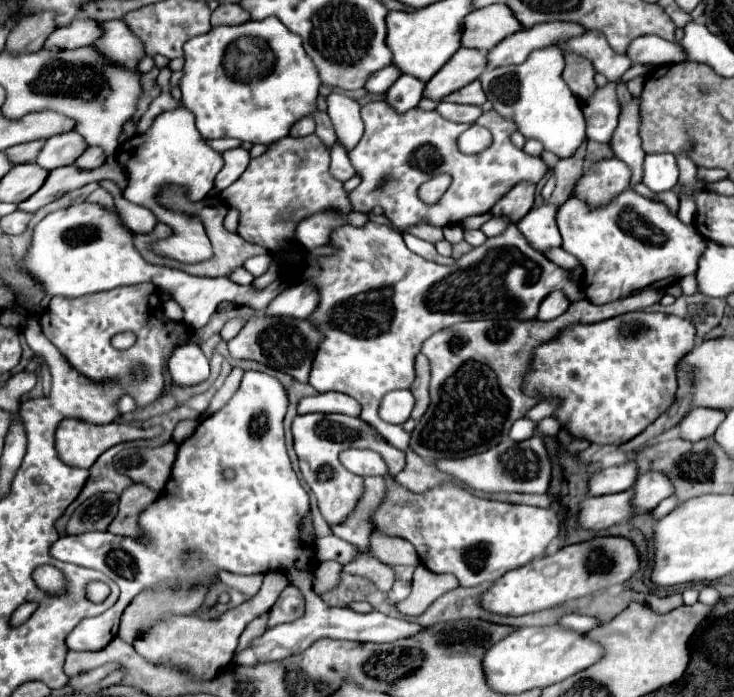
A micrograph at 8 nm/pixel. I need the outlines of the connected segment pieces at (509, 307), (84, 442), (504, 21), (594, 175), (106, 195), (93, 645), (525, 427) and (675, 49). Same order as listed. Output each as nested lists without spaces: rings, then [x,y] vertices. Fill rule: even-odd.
[[[316,134],[304,138],[286,136],[274,144],[270,150],[258,158],[252,158],[246,172],[228,186],[220,198],[226,200],[230,208],[240,212],[238,220],[238,234],[250,242],[266,248],[274,254],[280,262],[282,274],[290,278],[298,278],[298,282],[312,282],[318,290],[318,308],[312,312],[310,322],[322,334],[322,344],[312,362],[308,382],[318,392],[342,392],[354,396],[360,406],[360,418],[366,420],[370,426],[378,430],[382,438],[386,438],[396,448],[406,450],[410,434],[402,430],[402,426],[386,424],[378,418],[378,402],[390,390],[410,388],[414,380],[414,356],[420,352],[422,342],[432,336],[434,332],[448,328],[456,322],[466,320],[486,320],[486,318],[520,318],[530,320],[536,318],[540,302],[552,290],[562,290],[568,300],[584,298],[584,290],[578,282],[568,278],[568,270],[550,262],[544,254],[536,252],[524,236],[518,232],[516,224],[510,224],[502,234],[486,238],[486,242],[478,248],[472,248],[468,254],[460,256],[450,266],[440,266],[436,262],[428,262],[418,254],[410,252],[404,244],[402,232],[376,224],[366,222],[362,228],[354,228],[350,224],[342,224],[332,230],[328,246],[334,248],[328,256],[312,256],[300,244],[296,244],[296,226],[318,212],[334,210],[334,212],[352,212],[348,192],[344,190],[342,182],[330,176],[330,152],[324,148]]]
[[[62,420],[62,424],[58,424],[58,432],[56,432],[56,452],[60,456],[60,460],[68,466],[76,466],[76,468],[90,468],[96,458],[120,444],[120,442],[130,442],[130,440],[140,440],[140,438],[152,438],[154,432],[146,432],[144,428],[134,428],[134,426],[128,426],[128,424],[106,424],[106,426],[92,426],[92,424],[84,424],[84,422],[78,422],[78,420]]]
[[[492,4],[480,10],[470,12],[464,18],[462,28],[462,48],[478,48],[478,50],[492,50],[502,38],[520,30],[518,20],[512,16],[506,4]]]
[[[598,160],[576,180],[570,188],[570,196],[586,202],[588,206],[606,206],[628,188],[628,182],[630,168],[622,160]]]
[[[98,188],[98,190],[94,190],[94,192],[92,192],[92,194],[86,198],[86,202],[96,202],[96,204],[100,204],[100,206],[108,208],[110,212],[116,212],[114,198],[112,198],[112,194],[110,194],[110,192],[106,192],[104,188]]]
[[[244,372],[240,388],[230,398],[230,402],[200,422],[196,432],[180,444],[164,492],[138,518],[142,528],[140,538],[120,538],[110,532],[86,532],[78,536],[62,536],[52,544],[50,554],[56,560],[100,570],[120,586],[120,600],[112,608],[94,618],[82,620],[68,634],[66,644],[70,650],[102,650],[116,636],[118,622],[126,606],[134,600],[134,596],[150,588],[212,588],[220,582],[218,574],[222,570],[232,574],[304,570],[310,572],[316,580],[318,560],[314,542],[306,542],[300,534],[300,524],[310,512],[308,492],[300,486],[284,446],[282,420],[286,408],[286,390],[276,378],[262,372]],[[224,470],[232,470],[234,478],[228,480]]]
[[[520,418],[520,420],[512,426],[512,430],[510,430],[510,438],[516,440],[516,442],[526,440],[526,438],[530,438],[530,436],[534,434],[534,426],[536,426],[536,422],[530,422],[530,420],[526,420],[526,418]]]
[[[654,34],[638,36],[630,42],[626,56],[632,60],[632,64],[670,64],[670,62],[684,62],[682,48],[678,42],[662,40]]]

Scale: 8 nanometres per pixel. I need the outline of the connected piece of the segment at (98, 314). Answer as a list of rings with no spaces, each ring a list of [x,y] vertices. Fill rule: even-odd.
[[[134,284],[134,286],[118,286],[118,288],[112,288],[108,292],[98,292],[98,294],[90,294],[90,296],[80,296],[80,298],[74,298],[74,300],[68,300],[68,298],[52,298],[48,308],[44,310],[44,314],[40,316],[40,326],[42,326],[42,332],[44,336],[58,348],[62,350],[62,354],[66,356],[66,360],[80,372],[84,374],[86,378],[90,378],[92,382],[104,382],[104,380],[112,380],[112,382],[118,382],[126,394],[130,394],[138,408],[146,408],[148,404],[152,404],[158,394],[162,392],[162,386],[164,386],[164,368],[166,368],[166,362],[168,358],[172,356],[174,348],[180,346],[180,344],[186,344],[186,342],[196,342],[200,344],[200,338],[196,332],[190,330],[188,324],[180,322],[176,328],[168,328],[168,324],[158,318],[158,320],[150,320],[148,318],[148,310],[150,310],[150,296],[156,294],[156,288],[152,284]],[[118,332],[134,332],[138,336],[136,344],[130,348],[130,350],[116,350],[112,344],[110,344],[110,338]],[[138,370],[142,370],[142,378],[138,380],[136,374]]]

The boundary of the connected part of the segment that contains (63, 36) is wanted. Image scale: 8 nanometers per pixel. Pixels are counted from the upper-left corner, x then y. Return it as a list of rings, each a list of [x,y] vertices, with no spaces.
[[[78,18],[66,28],[56,28],[50,34],[50,40],[46,40],[44,48],[50,48],[50,52],[64,52],[74,50],[82,46],[90,46],[100,36],[98,22]]]

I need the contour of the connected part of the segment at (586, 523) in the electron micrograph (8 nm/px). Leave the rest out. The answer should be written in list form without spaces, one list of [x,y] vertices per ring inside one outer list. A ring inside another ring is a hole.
[[[632,492],[608,494],[598,498],[584,498],[578,506],[578,526],[584,530],[606,530],[612,524],[630,518],[630,496]]]

